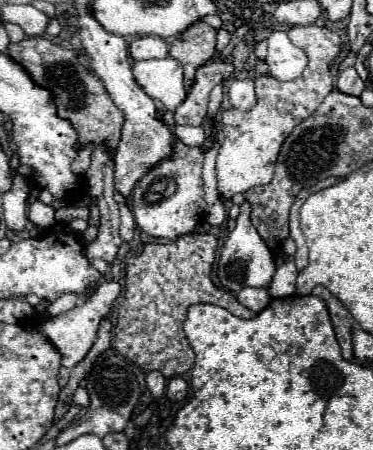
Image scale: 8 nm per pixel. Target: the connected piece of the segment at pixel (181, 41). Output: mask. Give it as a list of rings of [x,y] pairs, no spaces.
[[[195,22],[191,28],[187,28],[187,32],[179,34],[175,38],[175,42],[171,44],[169,56],[183,64],[183,68],[185,68],[185,88],[187,90],[193,84],[197,68],[213,58],[215,36],[217,36],[215,28],[211,28],[205,22]]]

